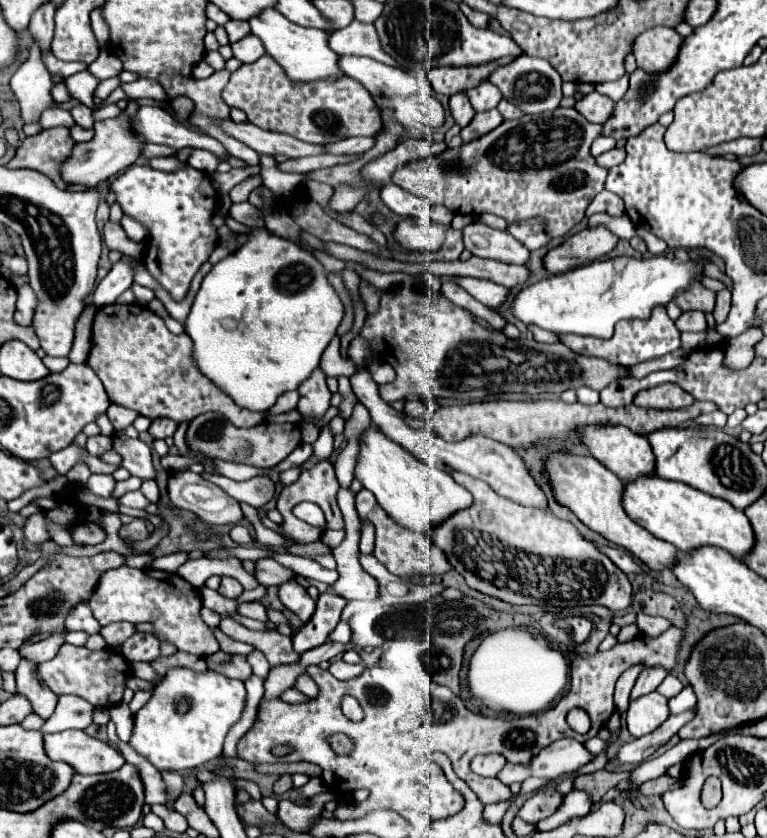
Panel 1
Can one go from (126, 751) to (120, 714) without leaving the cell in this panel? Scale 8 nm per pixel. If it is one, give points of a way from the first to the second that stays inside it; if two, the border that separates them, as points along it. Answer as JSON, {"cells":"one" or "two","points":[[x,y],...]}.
{"cells":"two","points":[[110,720],[113,721],[113,723],[115,723],[116,725],[116,732],[119,736],[119,739],[121,739],[121,741],[124,742],[129,742]]}

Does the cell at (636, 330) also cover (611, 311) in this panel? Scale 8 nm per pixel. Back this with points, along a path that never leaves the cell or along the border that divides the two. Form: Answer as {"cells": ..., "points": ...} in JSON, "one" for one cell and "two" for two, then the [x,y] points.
{"cells":"two","points":[[560,336],[562,334],[575,334],[610,339],[614,335],[614,328],[619,321],[636,318],[648,320],[652,310],[657,305],[665,306]]}

